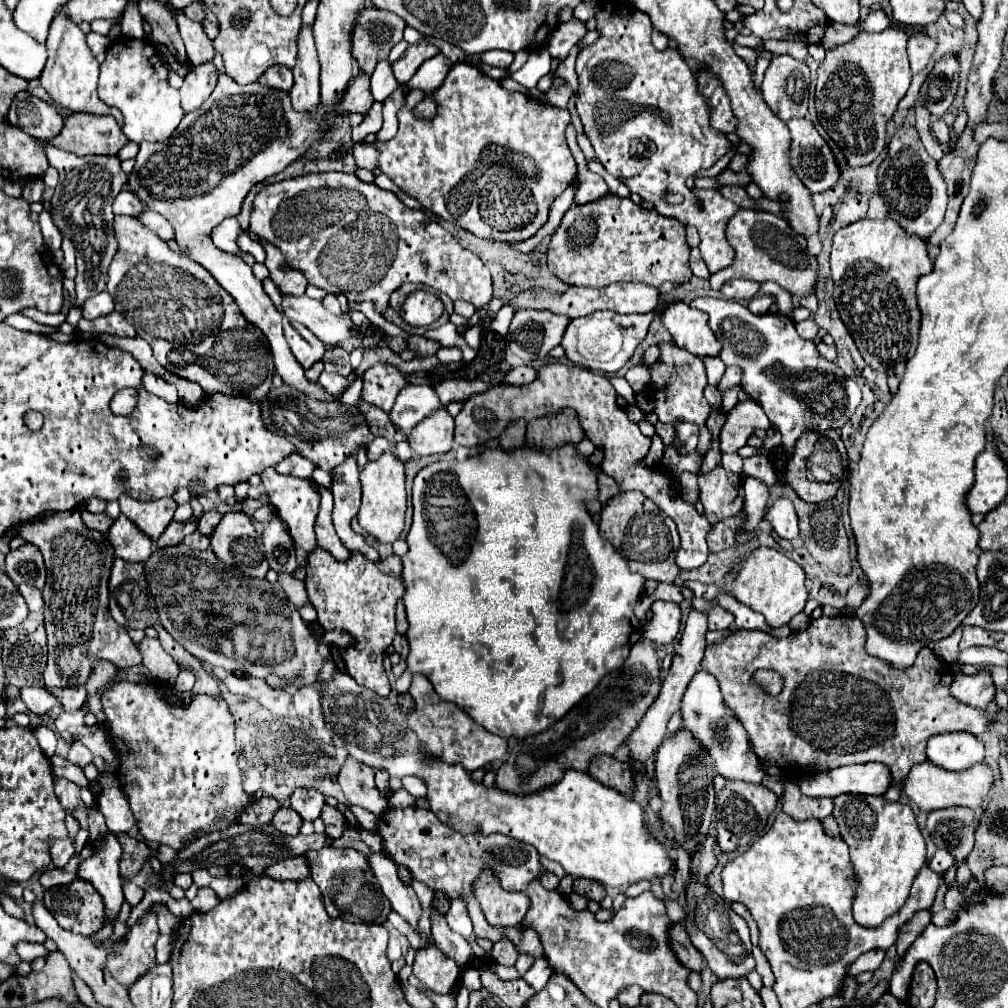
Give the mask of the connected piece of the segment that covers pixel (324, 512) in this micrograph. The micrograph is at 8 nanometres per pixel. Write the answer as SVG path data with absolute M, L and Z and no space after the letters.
M318 486L318 494L322 494L322 502L320 502L320 510L318 510L318 522L314 526L318 546L322 546L324 550L328 550L334 558L346 560L346 558L350 558L350 550L346 550L342 546L340 538L334 532L332 518L330 518L330 514L332 514L332 494L324 486Z

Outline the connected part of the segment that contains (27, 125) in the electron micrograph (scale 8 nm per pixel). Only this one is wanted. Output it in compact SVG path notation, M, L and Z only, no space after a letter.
M28 92L16 94L12 100L8 120L12 126L20 128L22 132L38 138L38 140L52 140L62 130L62 116L56 112L54 106L46 104L40 98L34 98Z

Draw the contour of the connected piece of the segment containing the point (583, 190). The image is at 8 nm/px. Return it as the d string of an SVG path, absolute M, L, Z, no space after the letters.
M584 158L578 160L578 182L580 184L578 184L578 190L574 194L574 202L576 204L586 204L586 202L598 200L608 192L608 186L606 186L604 178L594 174L594 172L590 172Z

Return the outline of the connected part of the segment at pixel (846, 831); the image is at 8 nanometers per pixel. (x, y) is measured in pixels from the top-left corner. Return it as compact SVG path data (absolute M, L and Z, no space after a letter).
M842 794L834 798L834 804L832 816L840 826L840 836L850 846L854 868L854 920L862 926L878 926L878 920L886 920L904 906L918 868L926 864L924 838L908 804L860 794Z

